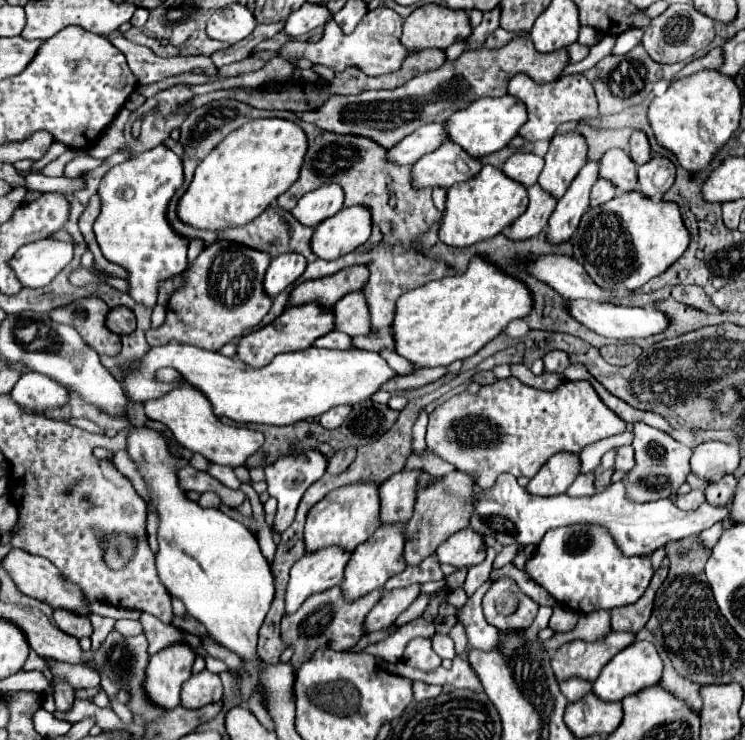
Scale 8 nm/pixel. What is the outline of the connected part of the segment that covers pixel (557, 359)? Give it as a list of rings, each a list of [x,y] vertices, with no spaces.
[[[558,350],[548,352],[544,356],[544,364],[546,364],[546,372],[558,372],[558,374],[562,374],[562,370],[568,364],[568,354],[566,352],[558,352]]]

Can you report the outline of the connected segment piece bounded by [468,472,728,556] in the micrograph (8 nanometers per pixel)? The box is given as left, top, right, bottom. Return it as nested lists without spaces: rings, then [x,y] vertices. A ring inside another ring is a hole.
[[[504,472],[502,476],[498,476],[492,488],[474,494],[468,528],[482,536],[494,536],[502,546],[512,542],[520,542],[522,546],[526,546],[526,544],[540,544],[542,536],[552,528],[562,528],[570,524],[594,524],[610,532],[622,554],[650,556],[656,548],[666,546],[668,542],[674,540],[696,536],[702,530],[710,528],[712,524],[722,522],[726,516],[728,506],[714,508],[710,504],[702,504],[696,512],[684,512],[676,508],[670,500],[654,500],[644,504],[628,502],[624,486],[620,482],[610,484],[604,492],[582,498],[572,498],[568,494],[534,496],[524,486],[520,486],[514,476]]]

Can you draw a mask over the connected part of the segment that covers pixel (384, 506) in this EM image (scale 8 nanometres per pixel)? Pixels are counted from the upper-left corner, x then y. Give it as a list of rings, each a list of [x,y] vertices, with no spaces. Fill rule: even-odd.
[[[402,470],[392,474],[378,490],[380,494],[380,520],[382,524],[406,524],[414,510],[416,500],[416,470]]]

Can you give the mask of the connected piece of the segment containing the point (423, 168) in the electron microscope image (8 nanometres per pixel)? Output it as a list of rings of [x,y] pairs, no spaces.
[[[448,140],[434,152],[422,156],[412,168],[414,188],[442,186],[450,188],[456,182],[466,182],[482,170],[482,162],[474,156],[466,156],[462,148]]]

